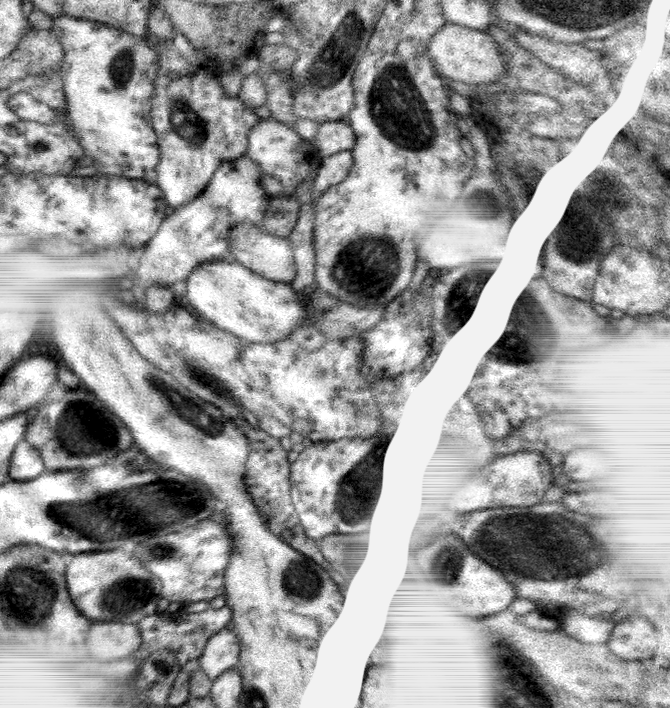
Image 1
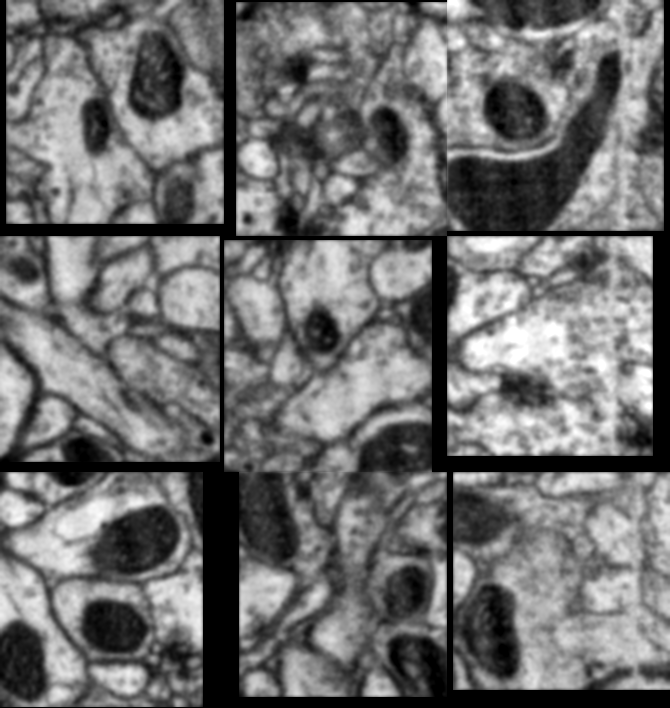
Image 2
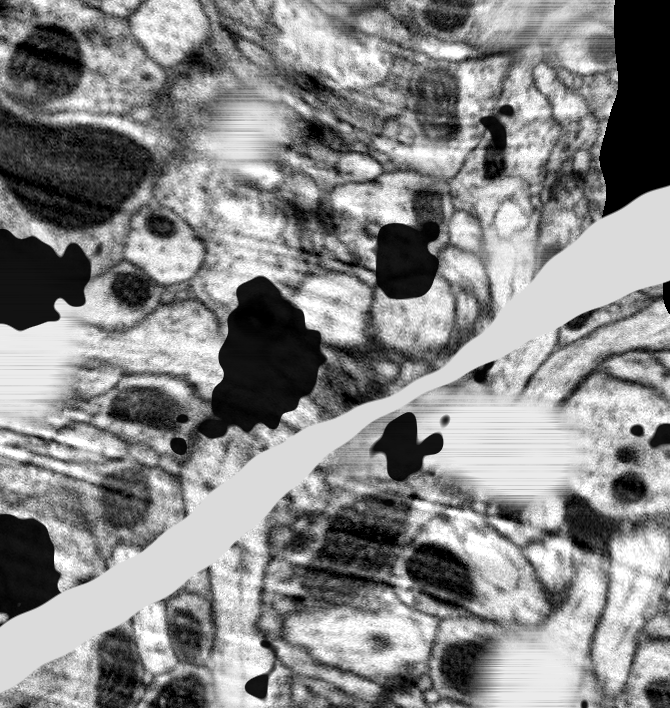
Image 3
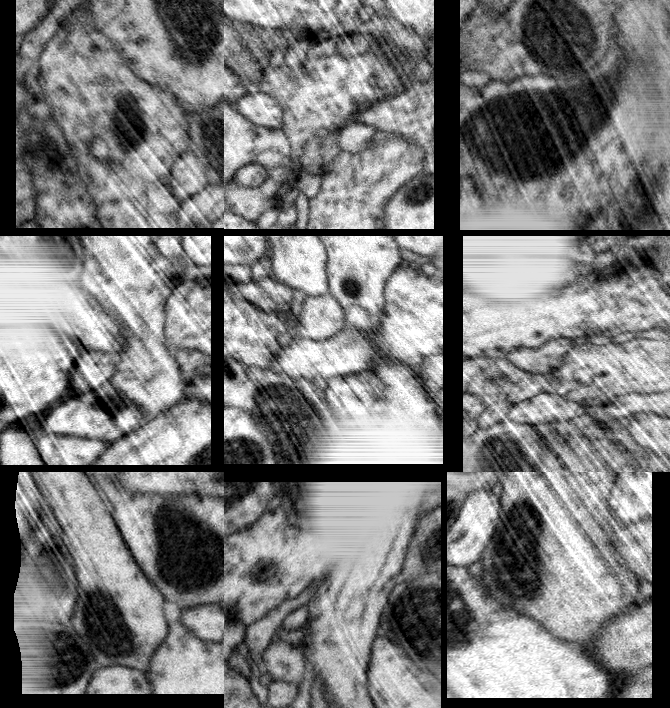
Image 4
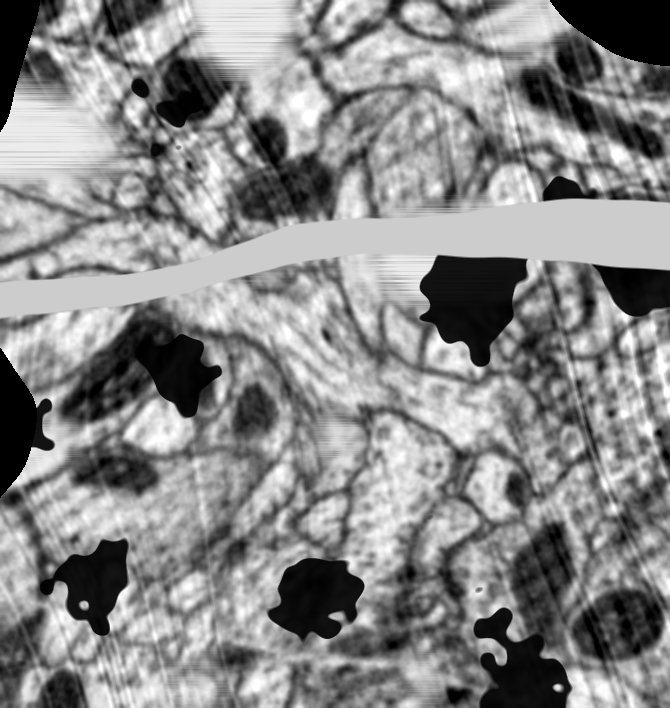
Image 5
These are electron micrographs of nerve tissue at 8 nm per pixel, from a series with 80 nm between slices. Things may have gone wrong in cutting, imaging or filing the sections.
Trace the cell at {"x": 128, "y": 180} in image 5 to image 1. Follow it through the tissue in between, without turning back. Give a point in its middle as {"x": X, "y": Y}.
{"x": 220, "y": 654}

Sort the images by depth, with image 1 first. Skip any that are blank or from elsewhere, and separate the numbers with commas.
1, 2, 3, 4, 5

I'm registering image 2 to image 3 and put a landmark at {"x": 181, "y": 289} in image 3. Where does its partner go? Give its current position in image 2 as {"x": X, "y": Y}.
{"x": 387, "y": 309}

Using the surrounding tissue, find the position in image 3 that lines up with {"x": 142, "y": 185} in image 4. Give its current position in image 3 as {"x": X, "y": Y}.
{"x": 498, "y": 223}

